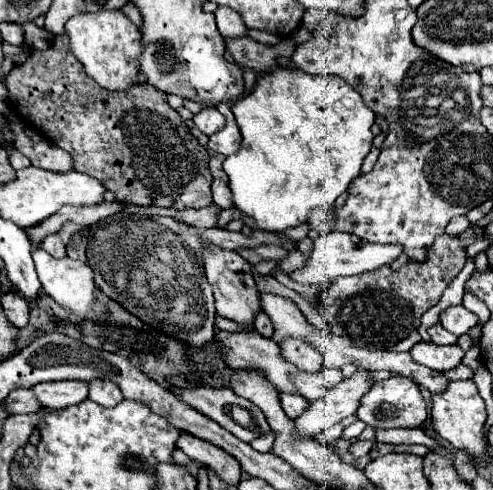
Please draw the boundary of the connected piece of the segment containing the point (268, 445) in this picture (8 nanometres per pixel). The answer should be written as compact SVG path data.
M270 431L266 435L260 435L260 437L253 440L250 445L258 452L267 453L272 450L275 441L274 431Z

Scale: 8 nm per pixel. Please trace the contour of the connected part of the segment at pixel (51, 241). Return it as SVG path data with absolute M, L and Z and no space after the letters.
M52 233L52 235L48 235L44 241L42 241L42 245L40 245L44 251L48 251L52 257L56 257L56 259L62 259L62 257L66 257L66 247L62 247L62 241L58 239L58 235L56 233Z

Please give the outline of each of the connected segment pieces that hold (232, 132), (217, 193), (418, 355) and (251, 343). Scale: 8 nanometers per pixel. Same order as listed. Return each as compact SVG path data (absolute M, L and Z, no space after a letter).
M226 117L226 125L218 133L210 135L210 145L208 147L212 151L216 151L216 153L222 153L224 157L238 151L238 147L240 147L240 131L238 131L238 125L236 125L234 117L232 119Z
M214 179L214 183L212 183L212 199L214 199L214 205L218 205L220 209L232 209L234 207L232 193L230 193L228 185L220 179Z
M418 343L412 347L410 351L412 359L420 365L426 365L434 371L450 371L454 367L458 367L462 363L462 357L464 357L464 351L458 347L458 345L436 345L436 343Z
M216 331L216 339L222 347L222 359L228 367L232 369L260 369L262 373L266 373L266 377L270 379L270 383L274 383L274 387L280 393L296 393L294 385L290 383L290 373L298 371L292 363L284 361L278 349L278 343L274 343L272 339L262 337L256 331L238 331L238 333L228 333L228 331Z

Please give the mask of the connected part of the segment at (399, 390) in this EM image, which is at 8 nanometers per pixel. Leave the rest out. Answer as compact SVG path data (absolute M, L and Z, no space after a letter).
M392 375L386 381L378 381L372 385L372 389L362 397L362 403L358 407L358 417L370 425L370 427L420 427L428 419L426 401L418 389L418 385L410 377Z

